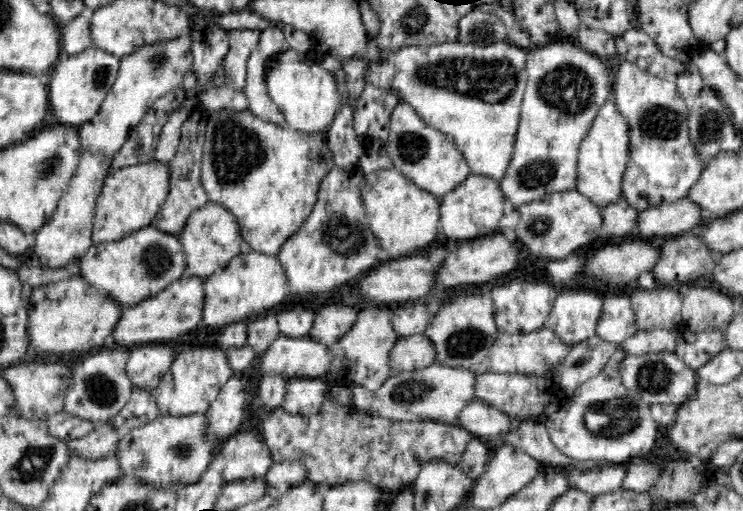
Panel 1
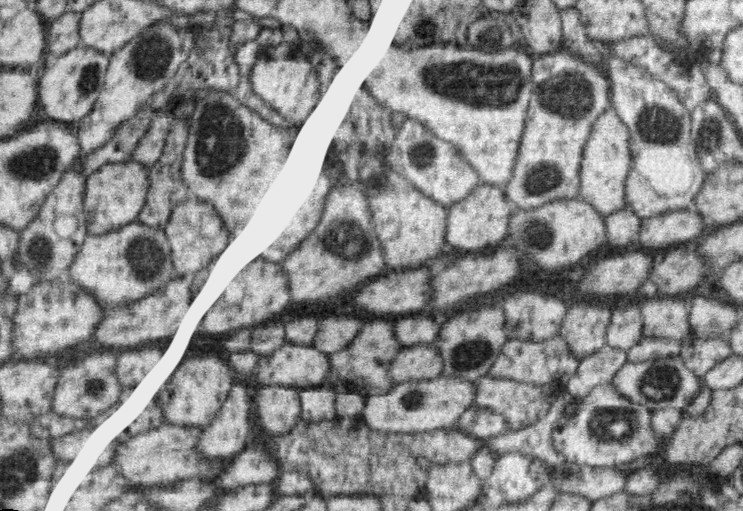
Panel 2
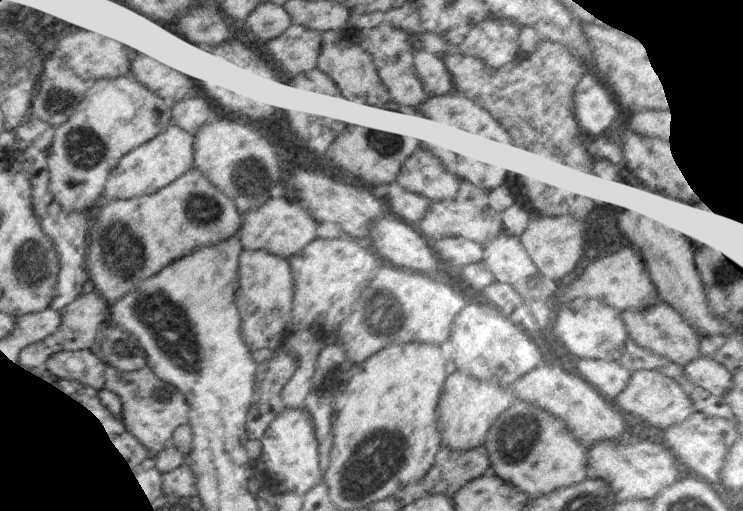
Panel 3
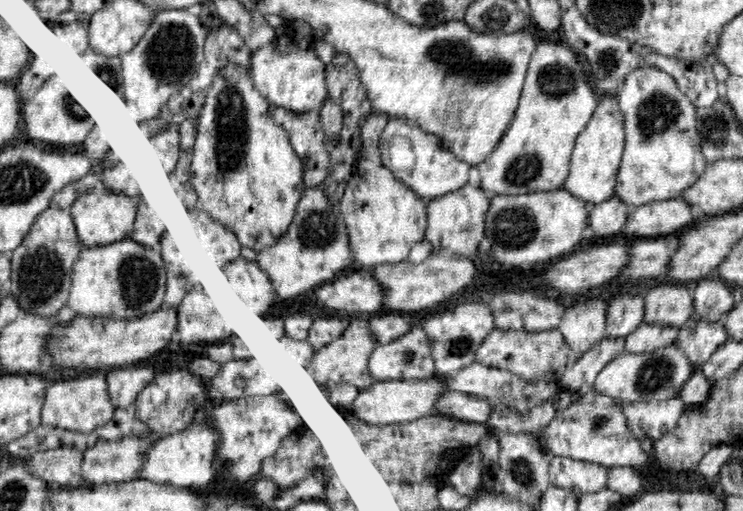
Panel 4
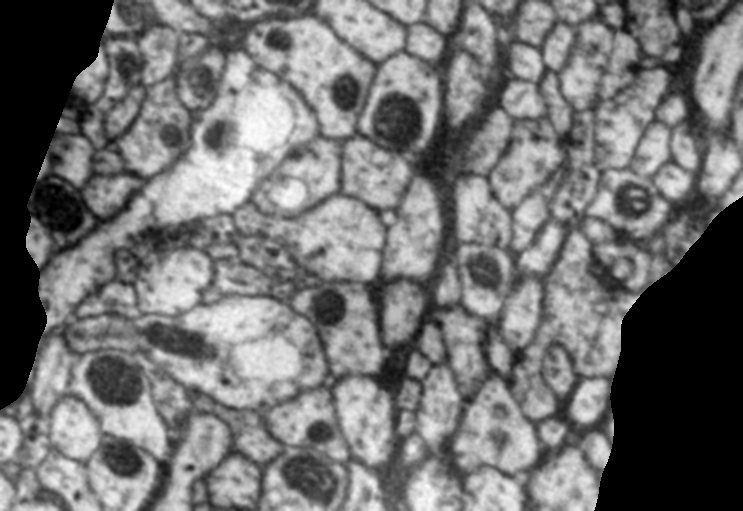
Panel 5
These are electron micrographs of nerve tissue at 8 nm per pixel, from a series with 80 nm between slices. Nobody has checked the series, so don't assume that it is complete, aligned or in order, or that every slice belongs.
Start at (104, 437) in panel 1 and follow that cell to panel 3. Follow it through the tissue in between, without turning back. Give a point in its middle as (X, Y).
(712, 376)

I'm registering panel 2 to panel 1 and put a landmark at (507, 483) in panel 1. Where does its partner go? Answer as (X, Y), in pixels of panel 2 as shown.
(512, 486)

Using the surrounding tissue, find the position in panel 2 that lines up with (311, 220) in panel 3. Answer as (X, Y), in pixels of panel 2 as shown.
(459, 253)

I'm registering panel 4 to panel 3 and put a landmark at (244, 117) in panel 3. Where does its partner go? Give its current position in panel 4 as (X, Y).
(574, 254)

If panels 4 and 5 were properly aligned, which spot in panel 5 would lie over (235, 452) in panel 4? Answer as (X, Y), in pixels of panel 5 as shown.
(503, 442)

